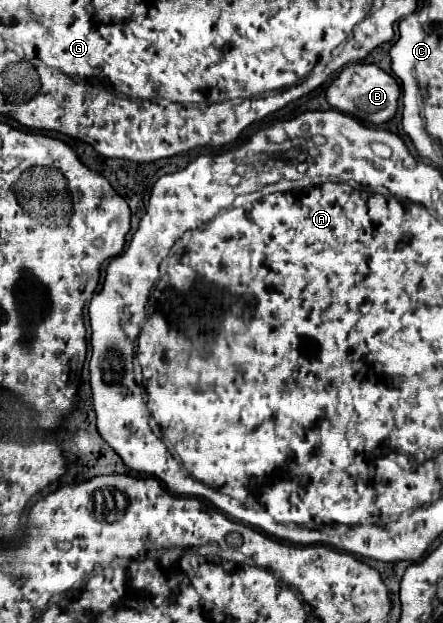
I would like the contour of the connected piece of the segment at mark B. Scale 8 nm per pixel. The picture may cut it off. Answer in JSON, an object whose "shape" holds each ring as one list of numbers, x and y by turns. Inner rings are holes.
{"shape":[[363,62,347,65,337,79,327,87,327,101,331,107,353,115,359,121,381,125,387,123,395,117,397,107,399,107,399,95,401,87,397,79,383,69,379,69,375,64,366,64]]}

